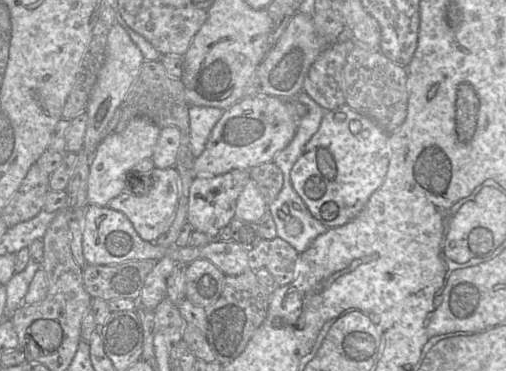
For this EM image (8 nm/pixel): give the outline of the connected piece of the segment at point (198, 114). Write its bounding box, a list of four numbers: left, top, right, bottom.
[189,107,224,157]

